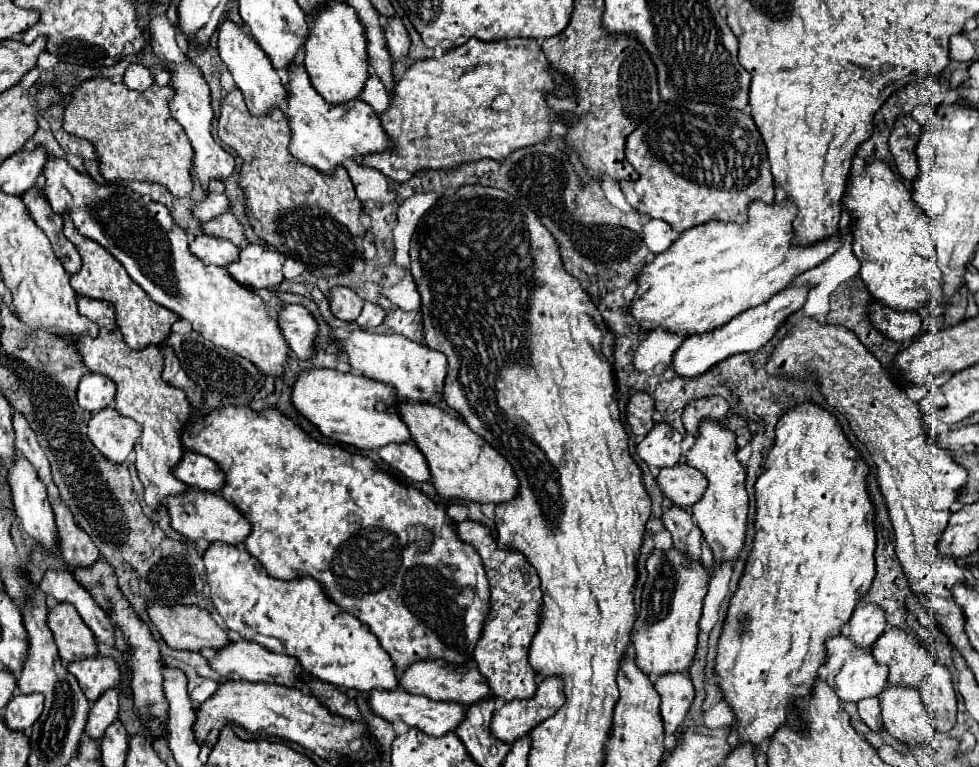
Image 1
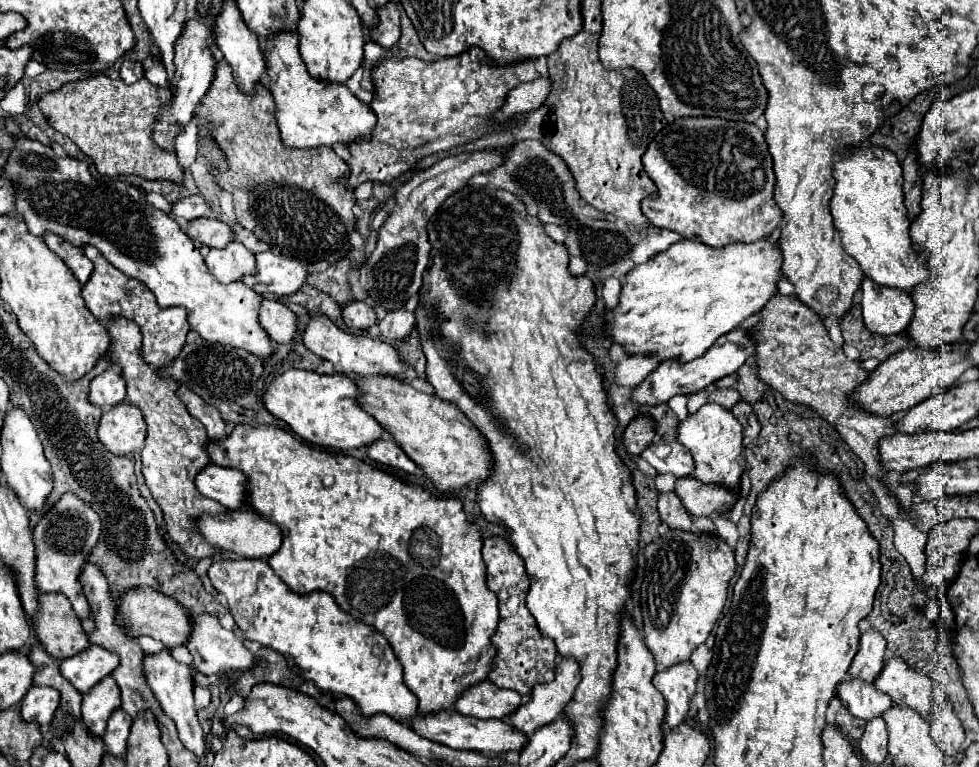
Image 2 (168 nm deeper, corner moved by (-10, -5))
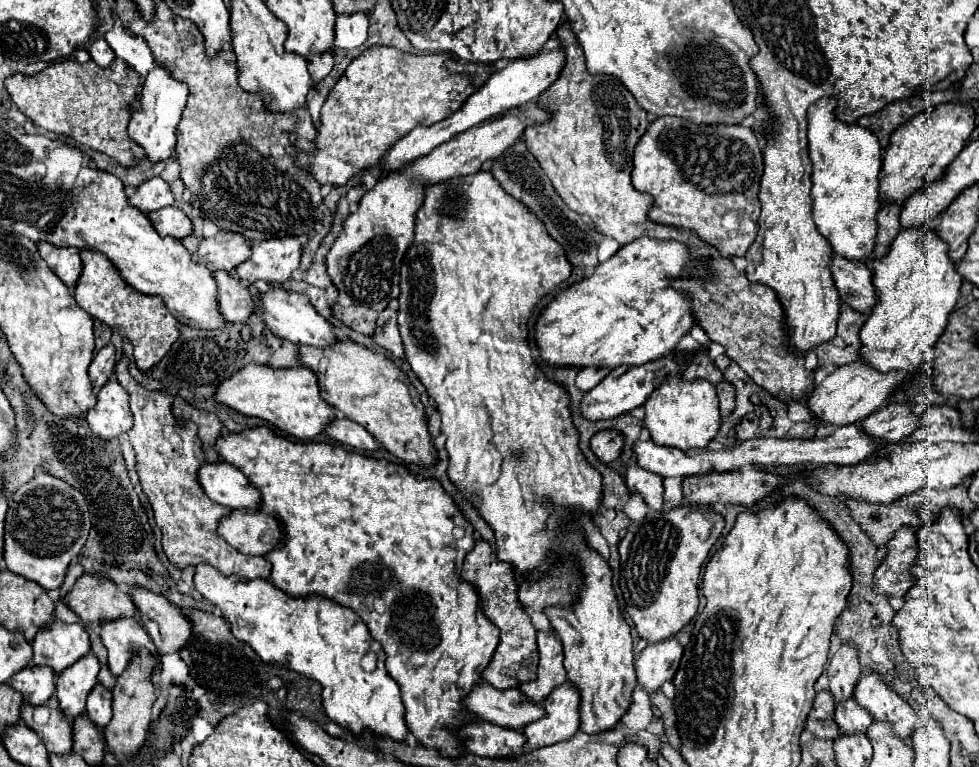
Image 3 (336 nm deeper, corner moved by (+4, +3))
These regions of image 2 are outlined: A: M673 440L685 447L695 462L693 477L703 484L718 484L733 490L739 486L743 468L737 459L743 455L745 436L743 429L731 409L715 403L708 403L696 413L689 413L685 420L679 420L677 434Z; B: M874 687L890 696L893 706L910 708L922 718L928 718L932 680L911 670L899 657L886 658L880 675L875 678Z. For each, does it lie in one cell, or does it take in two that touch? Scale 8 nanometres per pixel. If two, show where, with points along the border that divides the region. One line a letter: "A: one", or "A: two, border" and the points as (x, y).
A: one
B: one

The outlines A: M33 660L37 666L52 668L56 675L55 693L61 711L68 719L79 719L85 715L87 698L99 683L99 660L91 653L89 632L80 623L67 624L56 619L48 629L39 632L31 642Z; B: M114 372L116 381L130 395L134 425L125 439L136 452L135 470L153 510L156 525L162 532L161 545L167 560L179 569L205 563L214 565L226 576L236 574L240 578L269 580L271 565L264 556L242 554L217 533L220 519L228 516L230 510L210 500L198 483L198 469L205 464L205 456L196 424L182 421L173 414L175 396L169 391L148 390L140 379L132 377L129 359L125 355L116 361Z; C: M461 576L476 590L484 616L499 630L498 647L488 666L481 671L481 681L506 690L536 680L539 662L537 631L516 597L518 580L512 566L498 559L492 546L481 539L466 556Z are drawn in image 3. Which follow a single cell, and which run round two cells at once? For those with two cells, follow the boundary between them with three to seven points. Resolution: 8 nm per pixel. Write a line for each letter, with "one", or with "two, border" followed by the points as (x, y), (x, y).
A: two, border (91, 653), (76, 660), (56, 676)
B: one
C: one

